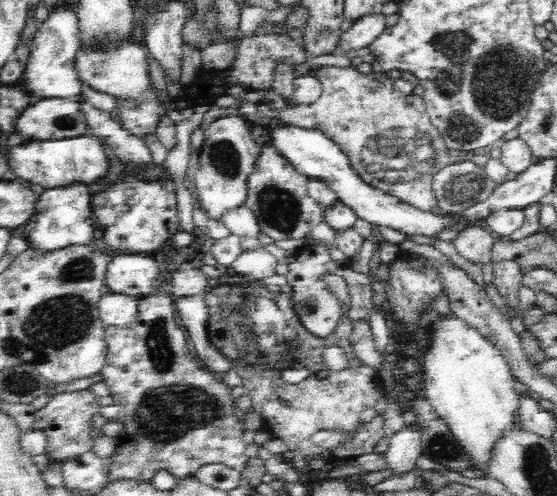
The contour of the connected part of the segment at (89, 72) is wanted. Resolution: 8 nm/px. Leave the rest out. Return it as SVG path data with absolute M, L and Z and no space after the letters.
M129 43L119 51L111 51L111 53L93 54L80 50L76 55L76 70L80 80L98 91L104 91L113 96L133 97L133 95L139 95L147 83L146 55L145 46L135 43Z

